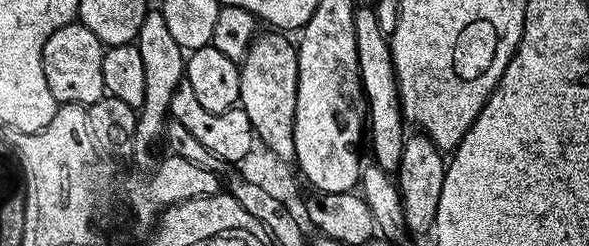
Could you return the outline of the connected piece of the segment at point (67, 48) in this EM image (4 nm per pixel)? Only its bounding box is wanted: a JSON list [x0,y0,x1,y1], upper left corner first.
[43,20,106,108]

